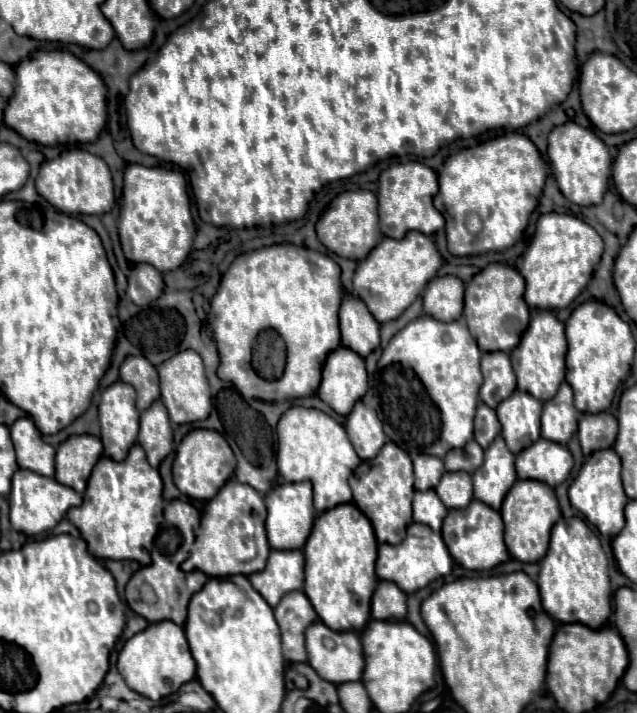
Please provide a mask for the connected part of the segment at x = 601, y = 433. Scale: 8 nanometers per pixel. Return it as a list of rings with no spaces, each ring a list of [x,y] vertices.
[[[610,412],[582,414],[578,424],[578,440],[582,452],[588,456],[590,452],[610,448],[616,440],[616,432],[618,432],[618,422]]]

